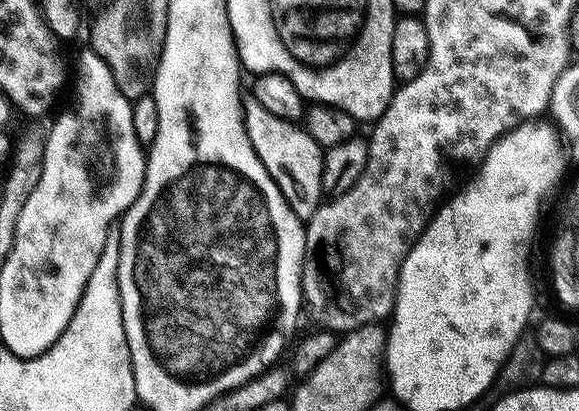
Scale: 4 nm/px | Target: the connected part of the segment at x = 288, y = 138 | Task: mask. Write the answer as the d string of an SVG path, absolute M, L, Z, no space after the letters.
M251 95L246 96L243 101L243 120L247 139L251 141L255 155L259 155L259 159L263 163L263 167L267 167L271 179L275 179L279 191L283 191L283 199L287 199L291 211L295 211L299 220L303 223L308 222L309 217L315 215L315 211L323 203L321 176L323 175L325 154L321 145L315 143L315 139L311 139L309 132L300 124L279 119L279 115L271 115L271 111L267 111L267 107L263 107L263 103L259 103L259 99L255 99Z

